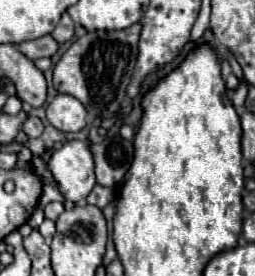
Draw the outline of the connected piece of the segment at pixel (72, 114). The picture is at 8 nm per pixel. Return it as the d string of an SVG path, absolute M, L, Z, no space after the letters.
M57 95L47 107L47 119L65 133L77 133L87 125L87 109L73 95Z

